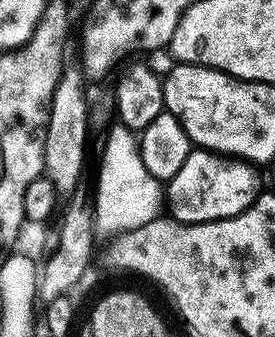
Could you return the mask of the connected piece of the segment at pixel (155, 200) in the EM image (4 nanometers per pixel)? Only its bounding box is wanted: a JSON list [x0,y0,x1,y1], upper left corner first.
[94,123,166,235]

